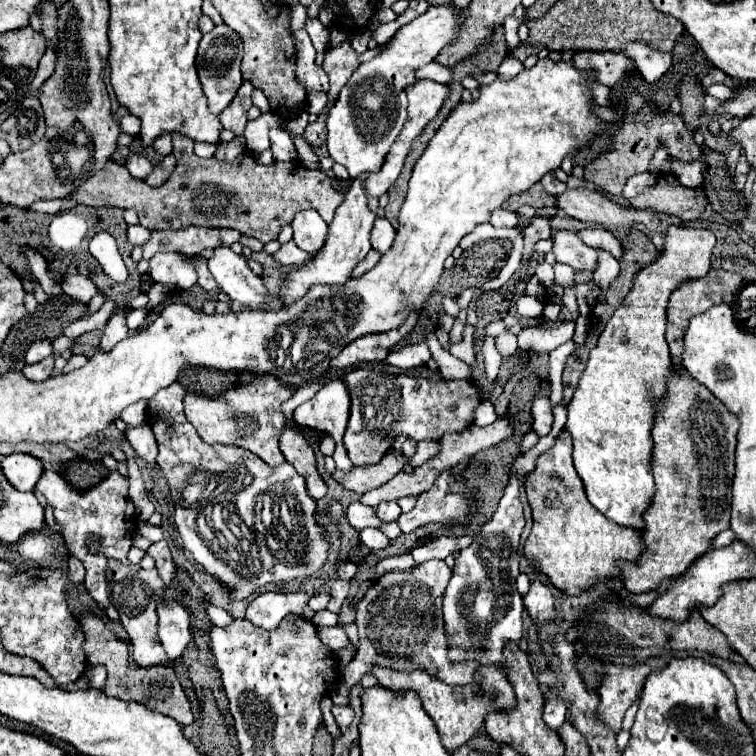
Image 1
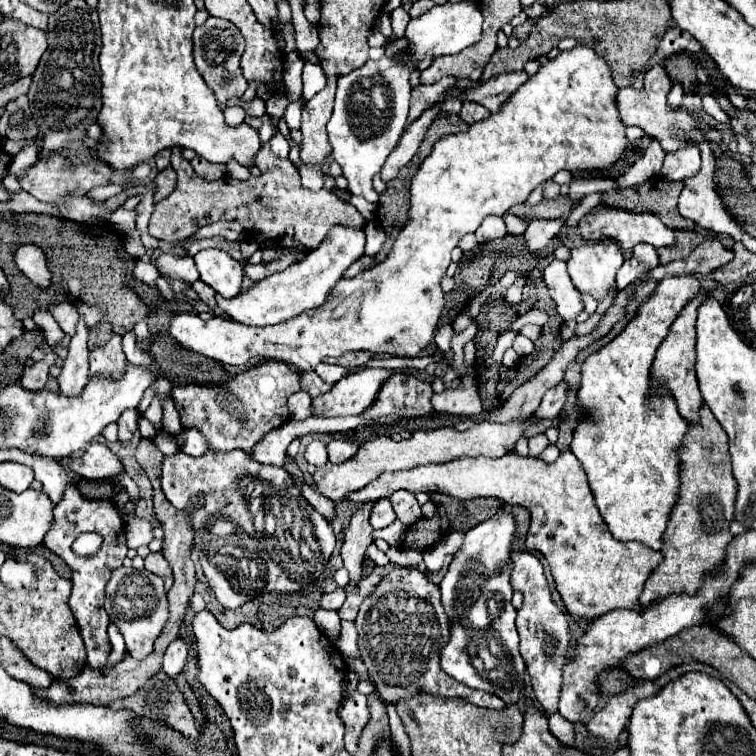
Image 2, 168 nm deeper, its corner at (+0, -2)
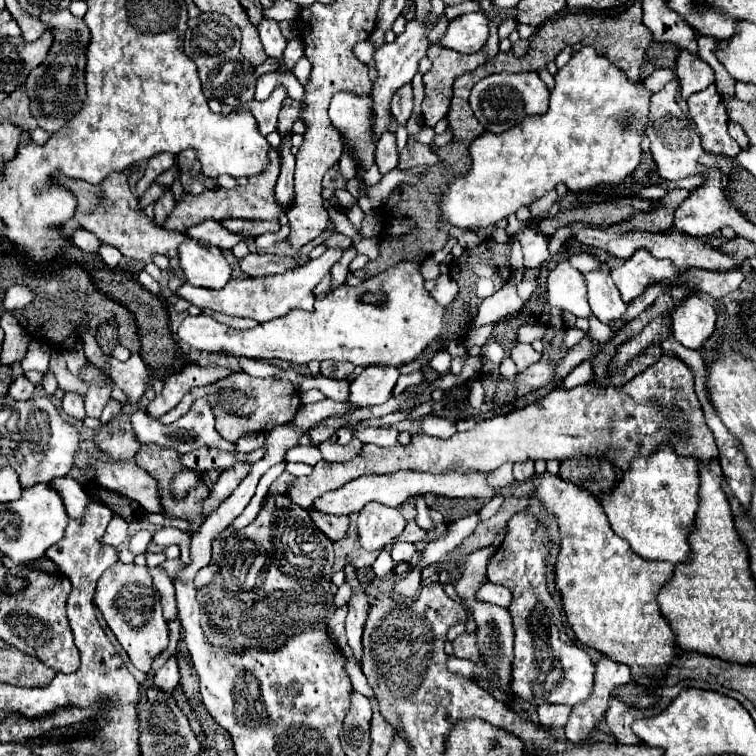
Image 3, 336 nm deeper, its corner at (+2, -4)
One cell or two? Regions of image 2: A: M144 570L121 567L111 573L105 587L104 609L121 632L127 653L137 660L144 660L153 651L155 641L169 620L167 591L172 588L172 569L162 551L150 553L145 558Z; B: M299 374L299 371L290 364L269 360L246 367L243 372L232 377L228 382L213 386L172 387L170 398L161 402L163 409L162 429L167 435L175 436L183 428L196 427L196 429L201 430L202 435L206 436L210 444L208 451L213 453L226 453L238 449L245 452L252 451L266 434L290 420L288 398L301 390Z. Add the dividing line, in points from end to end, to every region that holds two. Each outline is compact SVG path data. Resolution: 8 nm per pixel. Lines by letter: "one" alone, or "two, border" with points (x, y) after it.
A: two, border (145, 569), (162, 579), (163, 589), (166, 592)
B: two, border (171, 397), (178, 413), (182, 428)

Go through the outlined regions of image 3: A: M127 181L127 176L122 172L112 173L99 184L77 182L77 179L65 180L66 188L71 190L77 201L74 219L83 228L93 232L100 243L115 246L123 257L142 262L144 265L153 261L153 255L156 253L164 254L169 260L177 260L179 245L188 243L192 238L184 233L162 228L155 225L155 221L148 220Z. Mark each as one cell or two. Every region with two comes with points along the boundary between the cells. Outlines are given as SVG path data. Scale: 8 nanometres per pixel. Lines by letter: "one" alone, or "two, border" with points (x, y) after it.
A: one

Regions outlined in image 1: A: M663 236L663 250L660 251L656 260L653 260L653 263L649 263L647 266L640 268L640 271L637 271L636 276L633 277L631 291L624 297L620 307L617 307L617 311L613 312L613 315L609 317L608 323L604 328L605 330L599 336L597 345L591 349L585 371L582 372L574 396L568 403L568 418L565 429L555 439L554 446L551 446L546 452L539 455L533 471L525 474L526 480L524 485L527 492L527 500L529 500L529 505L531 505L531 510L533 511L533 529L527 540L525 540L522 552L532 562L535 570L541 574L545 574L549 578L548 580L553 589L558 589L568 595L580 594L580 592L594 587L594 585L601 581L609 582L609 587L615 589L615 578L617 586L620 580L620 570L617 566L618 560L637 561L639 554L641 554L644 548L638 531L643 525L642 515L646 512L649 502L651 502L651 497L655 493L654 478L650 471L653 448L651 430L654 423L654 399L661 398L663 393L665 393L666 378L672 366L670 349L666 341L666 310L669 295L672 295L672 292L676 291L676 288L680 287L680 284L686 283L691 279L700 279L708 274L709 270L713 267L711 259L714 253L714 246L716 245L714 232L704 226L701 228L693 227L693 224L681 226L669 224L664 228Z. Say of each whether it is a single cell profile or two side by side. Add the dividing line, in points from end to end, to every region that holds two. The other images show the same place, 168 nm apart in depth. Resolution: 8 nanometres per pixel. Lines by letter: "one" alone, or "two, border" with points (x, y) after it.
A: two, border (566, 428), (572, 442), (573, 466), (588, 501), (613, 522), (638, 530)

